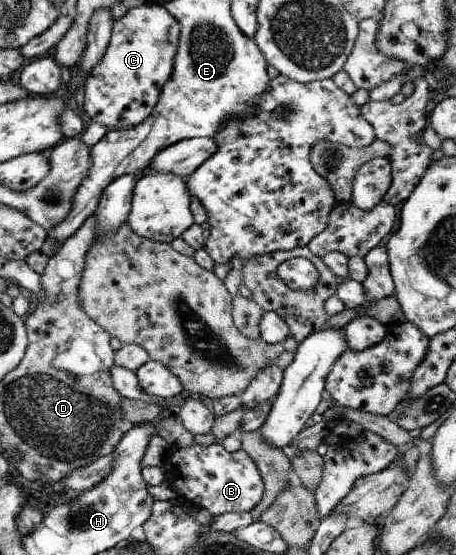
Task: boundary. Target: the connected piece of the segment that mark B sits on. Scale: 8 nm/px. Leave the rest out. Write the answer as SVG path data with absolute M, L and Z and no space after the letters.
M218 442L208 446L193 443L188 448L178 449L166 457L162 471L167 479L165 485L176 489L187 504L207 509L212 516L250 512L263 496L263 479L254 460L242 448L237 452L228 452Z

